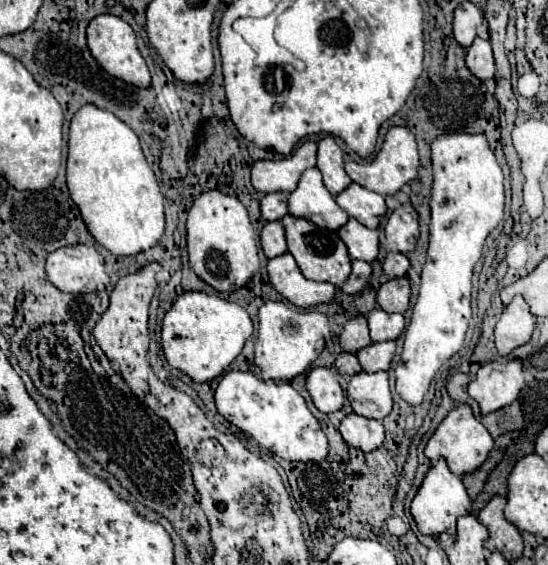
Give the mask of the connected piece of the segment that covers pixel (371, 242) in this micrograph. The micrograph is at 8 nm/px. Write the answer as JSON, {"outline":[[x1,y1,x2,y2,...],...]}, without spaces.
{"outline":[[349,218,349,222,339,228,339,236,345,242,349,256,353,260,363,260,363,262,375,260,379,252,377,230,369,230,367,226,359,224,355,218]]}

